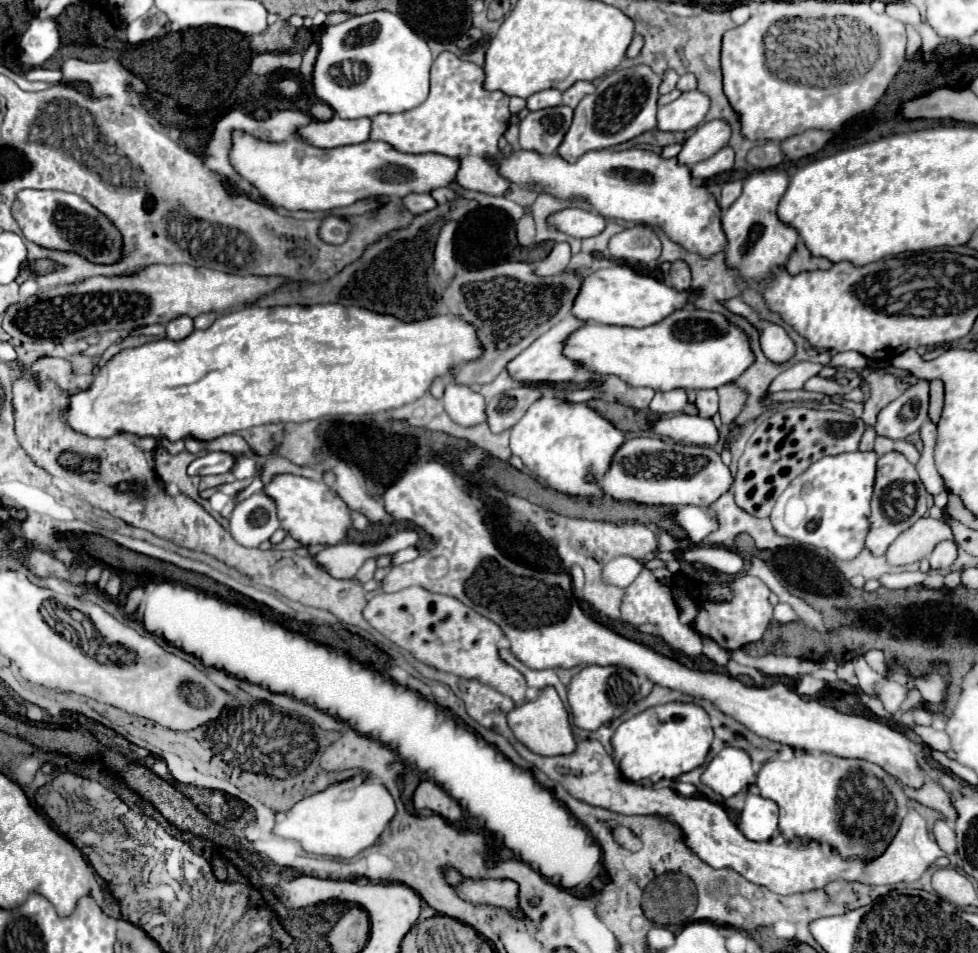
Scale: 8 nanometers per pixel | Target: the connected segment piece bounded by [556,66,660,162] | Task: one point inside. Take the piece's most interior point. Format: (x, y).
(624, 105)

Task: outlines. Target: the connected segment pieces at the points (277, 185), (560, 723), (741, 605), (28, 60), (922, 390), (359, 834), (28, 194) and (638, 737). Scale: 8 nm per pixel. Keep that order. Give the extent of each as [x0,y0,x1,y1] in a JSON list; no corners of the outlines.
[[230,130,458,212],[508,688,578,756],[696,576,772,650],[20,18,60,68],[874,380,928,440],[274,776,396,860],[12,190,122,262],[614,702,714,786]]

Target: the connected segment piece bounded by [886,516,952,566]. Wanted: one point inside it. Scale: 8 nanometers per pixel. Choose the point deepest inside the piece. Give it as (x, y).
(918, 541)

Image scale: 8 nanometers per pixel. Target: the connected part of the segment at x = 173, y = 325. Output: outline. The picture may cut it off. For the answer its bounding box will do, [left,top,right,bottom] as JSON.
[166,316,194,340]

